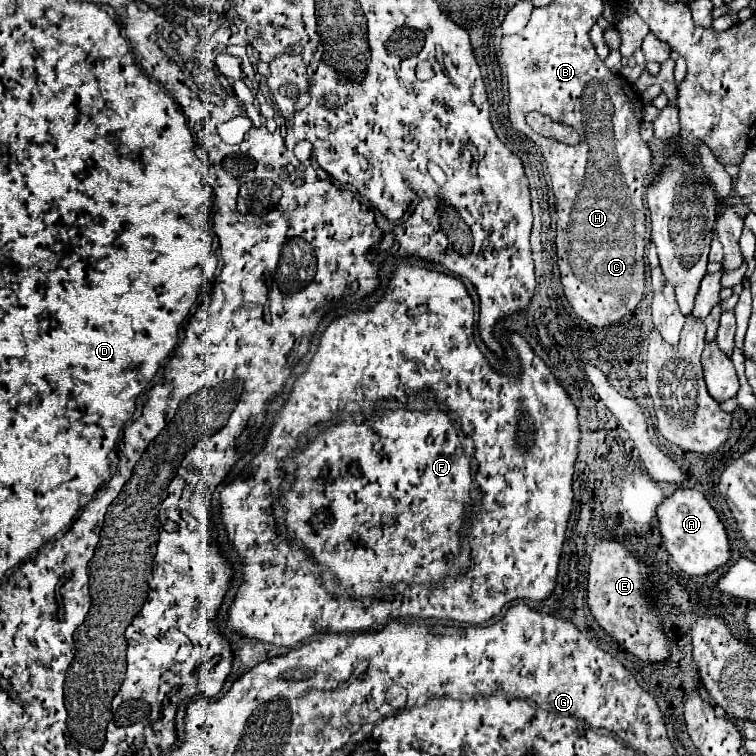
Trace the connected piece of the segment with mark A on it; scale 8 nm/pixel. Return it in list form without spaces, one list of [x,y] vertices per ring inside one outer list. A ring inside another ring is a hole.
[[[676,489],[670,499],[666,499],[658,507],[658,521],[662,541],[676,561],[676,565],[688,575],[710,575],[724,567],[730,557],[730,541],[722,521],[718,519],[716,511],[710,507],[706,497],[696,489]]]

